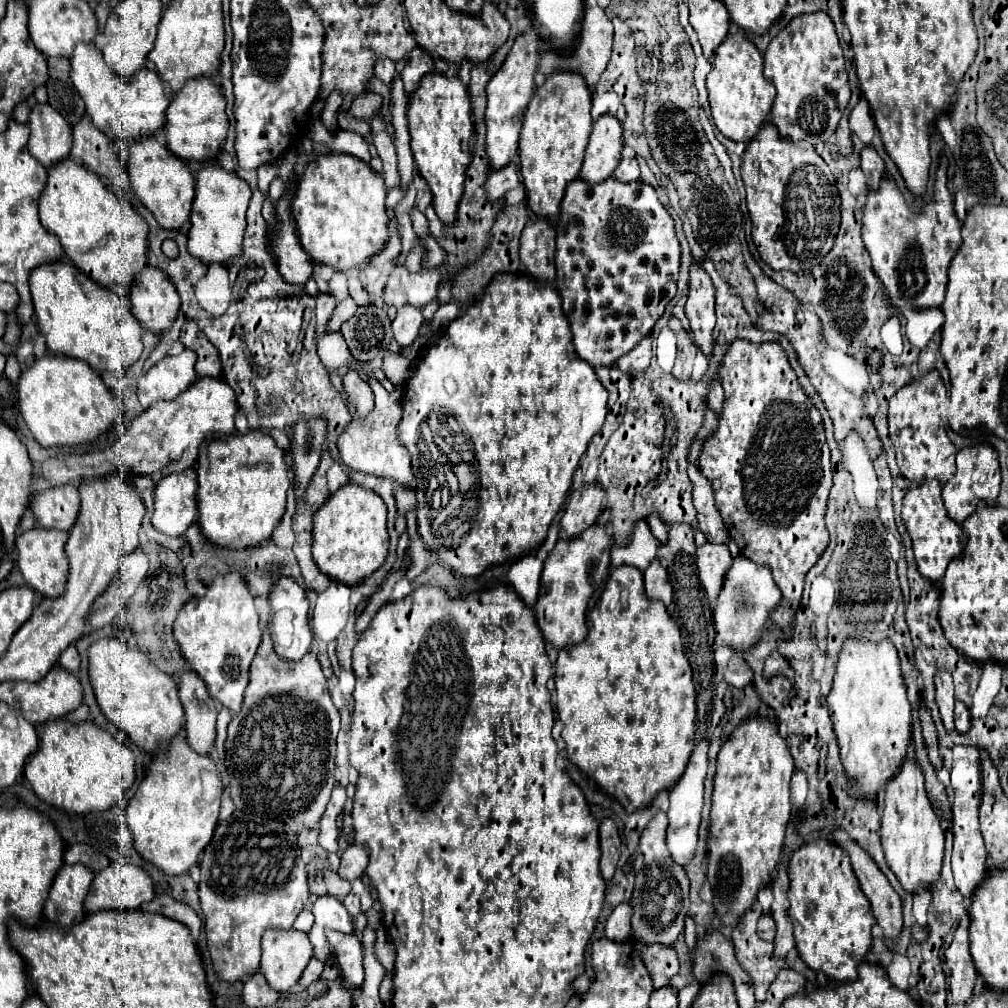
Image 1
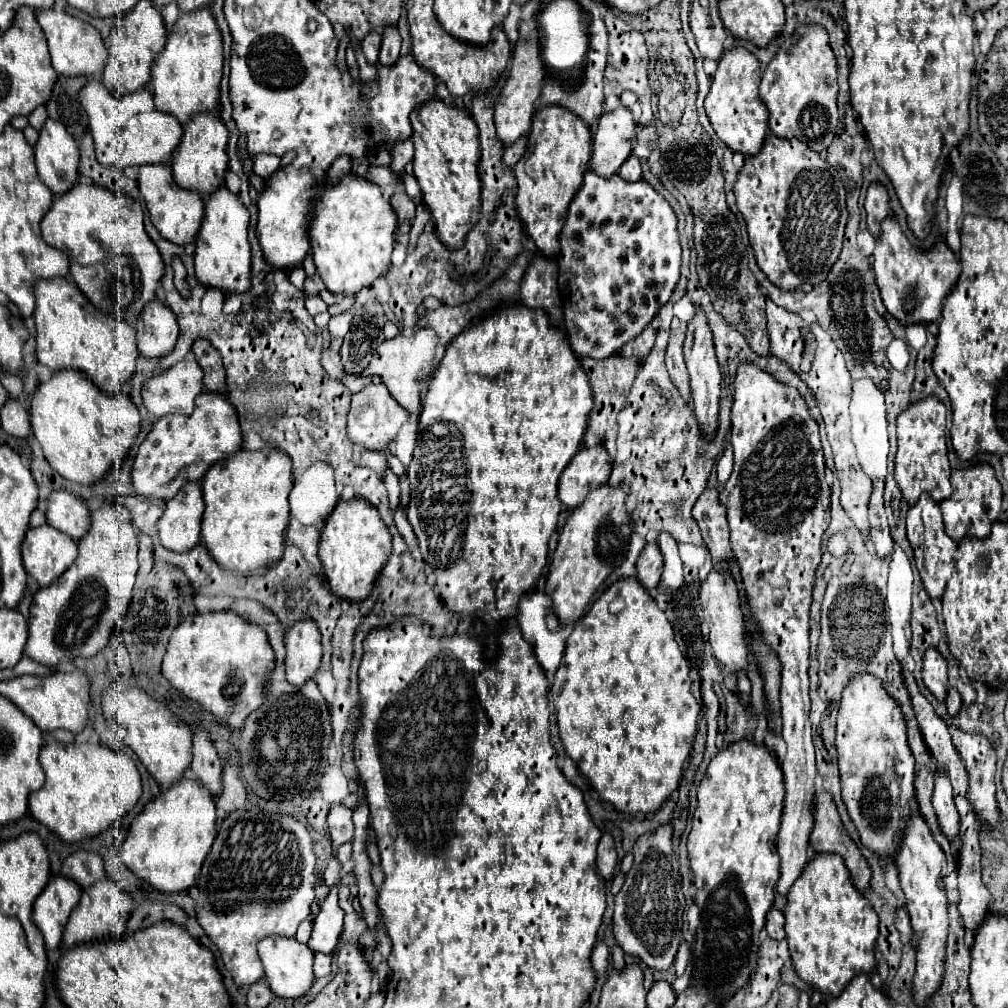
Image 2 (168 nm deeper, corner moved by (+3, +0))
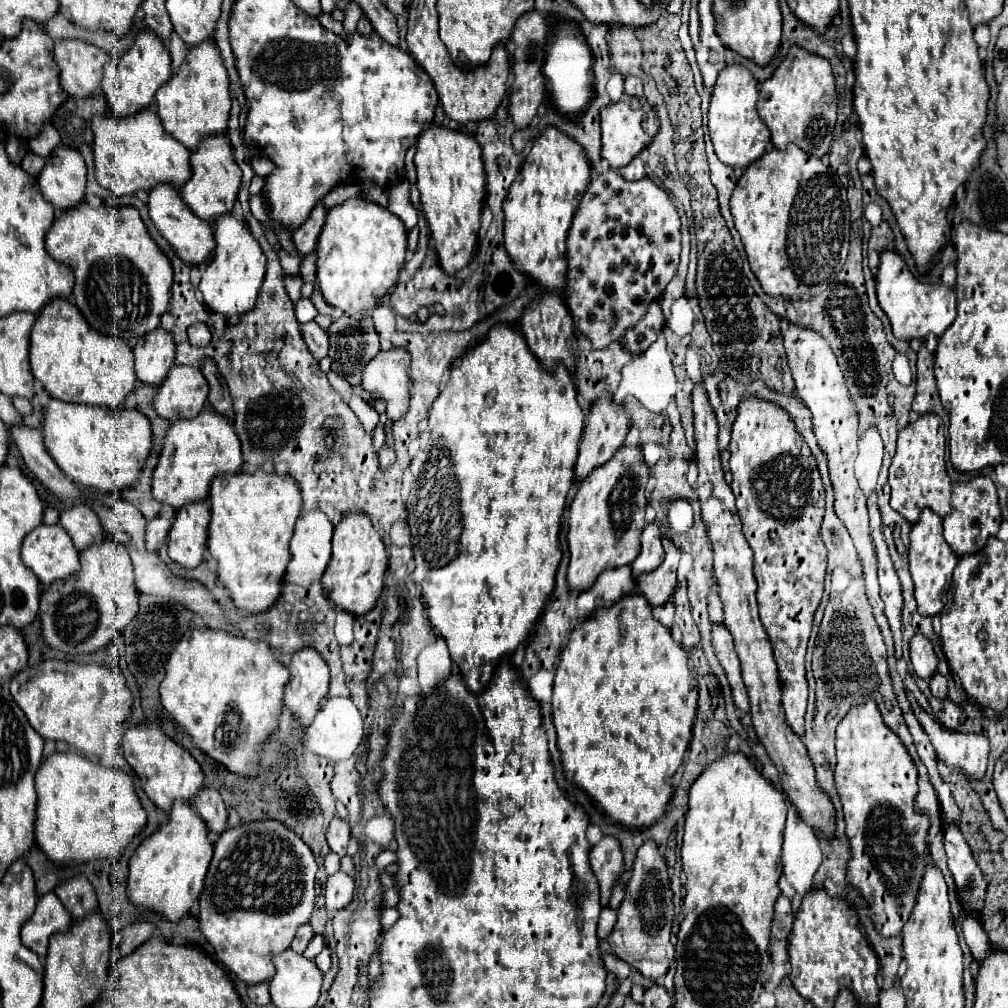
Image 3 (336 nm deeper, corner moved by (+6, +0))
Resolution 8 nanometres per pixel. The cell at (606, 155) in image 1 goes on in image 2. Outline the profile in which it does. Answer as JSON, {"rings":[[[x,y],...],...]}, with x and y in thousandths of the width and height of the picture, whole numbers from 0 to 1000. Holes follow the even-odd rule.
{"rings":[[[619,104],[599,112],[589,130],[585,168],[595,176],[607,176],[627,152],[631,126],[627,110]]]}

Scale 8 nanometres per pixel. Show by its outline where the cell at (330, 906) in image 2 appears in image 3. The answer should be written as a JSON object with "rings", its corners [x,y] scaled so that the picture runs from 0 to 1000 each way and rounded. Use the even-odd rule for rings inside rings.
{"rings":[[[311,928],[311,932],[307,934],[307,938],[305,938],[305,941],[303,941],[303,949],[305,951],[311,951],[314,945],[318,945],[318,941],[322,939],[322,930],[320,928]]]}

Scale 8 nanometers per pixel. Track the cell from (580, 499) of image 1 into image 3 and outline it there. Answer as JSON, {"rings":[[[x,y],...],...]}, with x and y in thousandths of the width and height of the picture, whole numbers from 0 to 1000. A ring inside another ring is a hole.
{"rings":[[[594,396],[594,400],[590,400],[590,404],[586,404],[586,410],[582,412],[582,420],[578,426],[578,436],[574,441],[574,453],[568,465],[568,477],[576,477],[580,475],[588,465],[596,463],[598,459],[602,459],[606,455],[606,451],[610,451],[624,428],[624,414],[618,410],[616,404],[612,404],[606,396]]]}

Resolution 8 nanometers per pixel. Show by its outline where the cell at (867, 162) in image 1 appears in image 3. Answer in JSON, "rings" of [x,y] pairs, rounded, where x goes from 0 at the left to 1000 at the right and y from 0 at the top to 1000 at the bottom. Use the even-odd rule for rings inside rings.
{"rings":[[[874,219],[872,223],[868,223],[864,227],[864,235],[862,235],[862,243],[860,243],[860,255],[862,255],[862,265],[864,271],[870,271],[872,265],[872,251],[876,247],[888,247],[888,239],[886,239],[886,229],[882,227],[880,219]]]}

